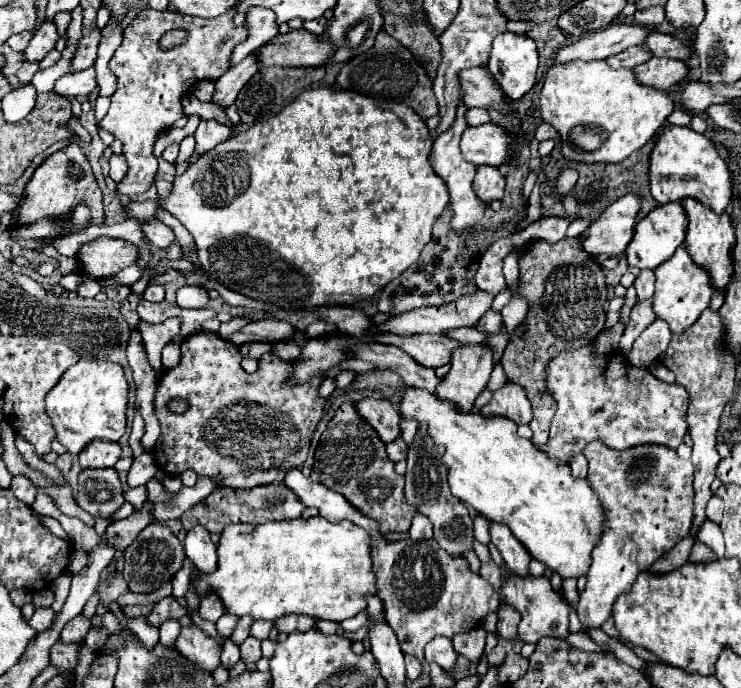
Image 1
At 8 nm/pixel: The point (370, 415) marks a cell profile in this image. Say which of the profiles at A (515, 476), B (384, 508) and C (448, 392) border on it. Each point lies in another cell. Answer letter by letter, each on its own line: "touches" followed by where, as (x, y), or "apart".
A: touches (399, 412)
B: touches (368, 423)
C: apart

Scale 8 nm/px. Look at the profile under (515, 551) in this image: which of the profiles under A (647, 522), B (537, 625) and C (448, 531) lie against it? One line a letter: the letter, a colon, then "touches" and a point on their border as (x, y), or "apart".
A: apart
B: touches (521, 576)
C: apart

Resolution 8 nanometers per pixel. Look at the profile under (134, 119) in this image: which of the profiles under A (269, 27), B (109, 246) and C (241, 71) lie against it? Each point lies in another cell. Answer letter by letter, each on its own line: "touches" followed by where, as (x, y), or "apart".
A: touches (238, 43)
B: apart
C: touches (221, 74)

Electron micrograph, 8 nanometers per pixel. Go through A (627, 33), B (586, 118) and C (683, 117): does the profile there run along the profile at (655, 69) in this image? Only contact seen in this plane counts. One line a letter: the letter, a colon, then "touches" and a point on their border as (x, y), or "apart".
A: apart
B: touches (645, 84)
C: apart

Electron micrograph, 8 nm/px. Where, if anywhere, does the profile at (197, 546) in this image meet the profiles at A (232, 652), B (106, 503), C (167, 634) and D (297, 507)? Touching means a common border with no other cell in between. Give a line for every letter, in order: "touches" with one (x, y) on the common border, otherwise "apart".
A: apart
B: apart
C: apart
D: touches (206, 528)

